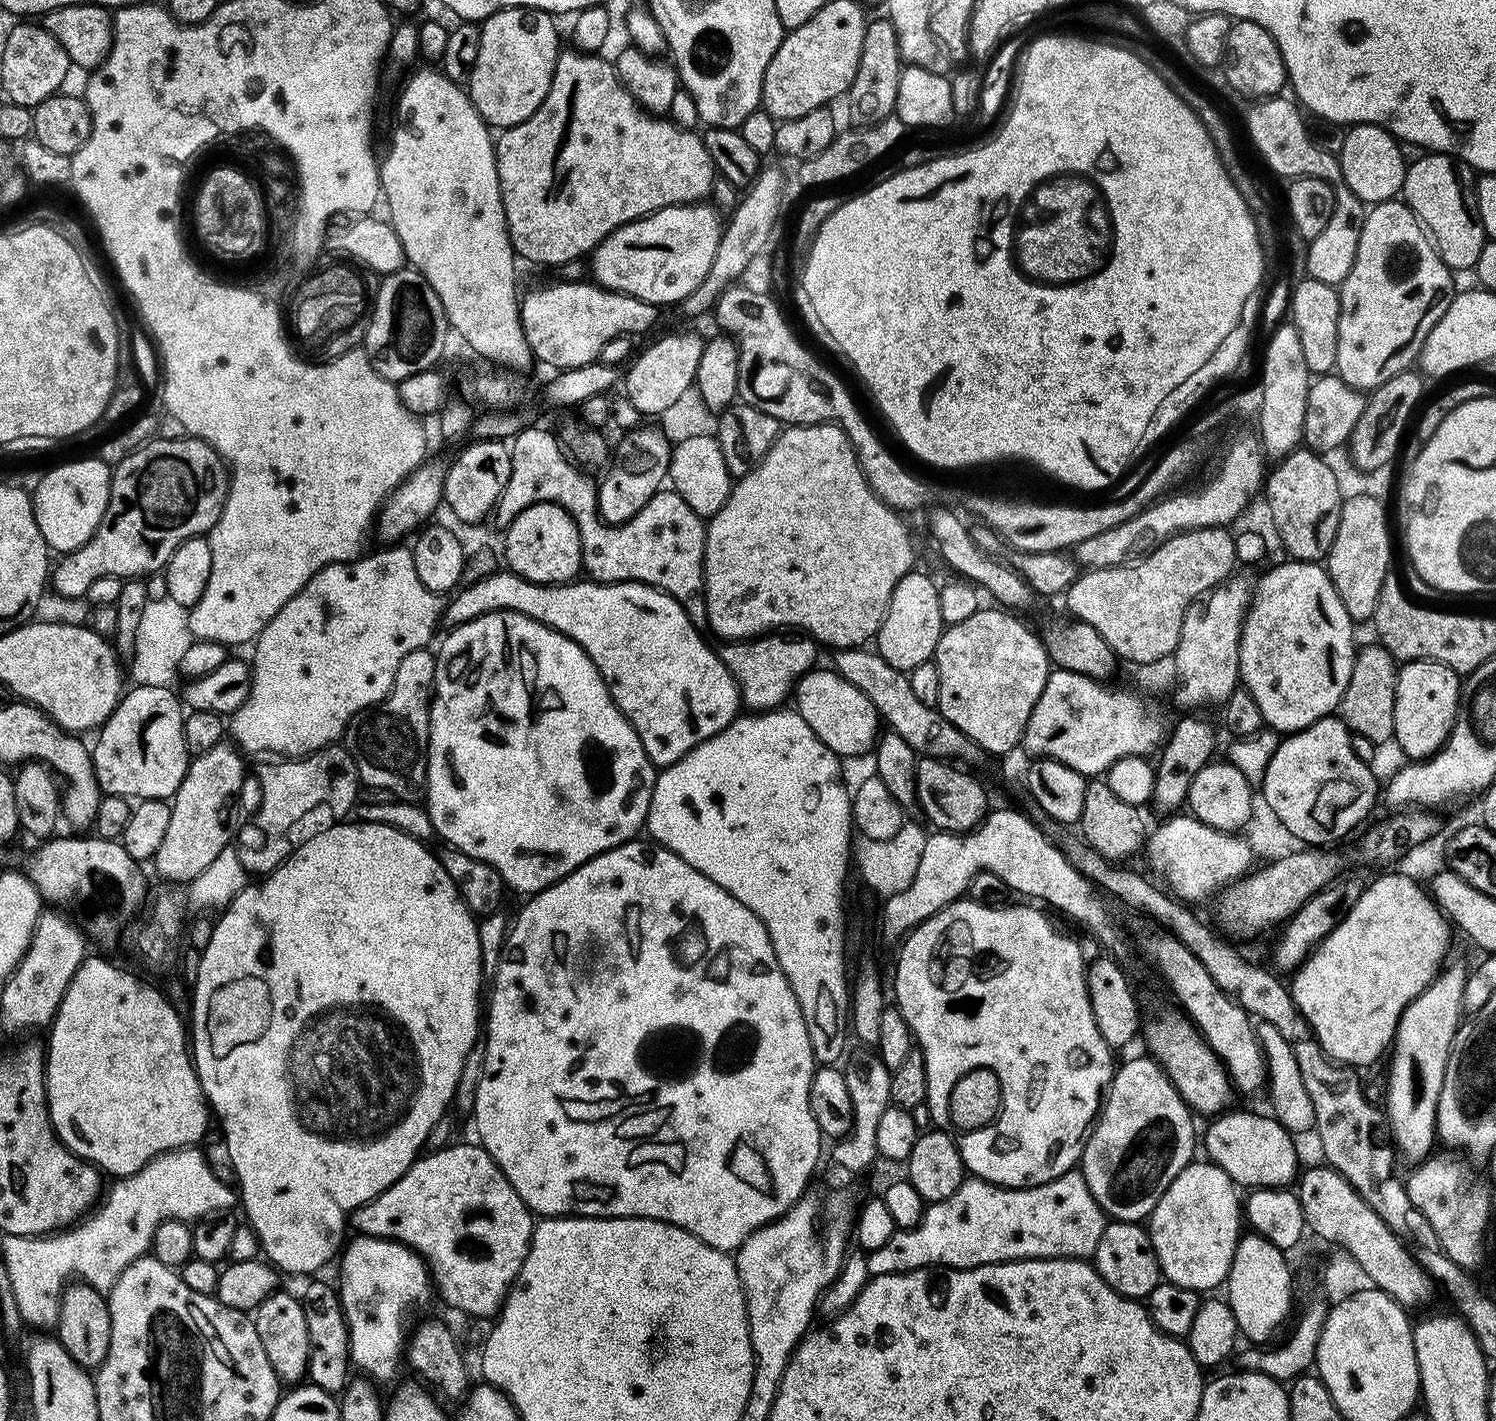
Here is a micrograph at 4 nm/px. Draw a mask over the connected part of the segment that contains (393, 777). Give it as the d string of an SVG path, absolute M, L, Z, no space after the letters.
M423 648L402 658L392 693L383 704L360 713L352 720L342 741L348 747L355 775L368 788L389 792L389 797L415 804L428 787L428 747L432 706L436 690L437 653Z

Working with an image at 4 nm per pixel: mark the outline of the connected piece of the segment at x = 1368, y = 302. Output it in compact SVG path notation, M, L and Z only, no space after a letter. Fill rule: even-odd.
M1403 202L1377 204L1369 211L1366 226L1362 230L1362 242L1358 246L1358 262L1354 262L1354 270L1350 270L1350 278L1340 285L1340 321L1338 322L1338 362L1336 372L1346 386L1356 389L1357 392L1371 394L1381 388L1386 382L1398 378L1402 373L1409 371L1419 361L1420 352L1426 346L1426 338L1430 338L1430 330L1442 322L1442 314L1450 310L1452 299L1458 294L1452 281L1453 271L1442 262L1435 244L1426 244L1428 234L1416 230L1420 220L1408 209ZM1396 246L1412 246L1418 250L1420 266L1418 274L1412 276L1406 284L1396 284L1386 274L1388 256Z

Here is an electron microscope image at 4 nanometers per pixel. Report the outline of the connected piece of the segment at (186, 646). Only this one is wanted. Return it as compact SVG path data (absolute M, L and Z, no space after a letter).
M169 598L148 602L138 627L132 655L132 676L136 686L171 687L174 684L174 678L179 677L180 664L196 640L188 617L189 613Z

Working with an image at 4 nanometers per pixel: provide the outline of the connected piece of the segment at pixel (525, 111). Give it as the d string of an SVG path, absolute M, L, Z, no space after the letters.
M507 8L483 21L480 33L482 46L478 50L478 66L474 66L474 74L470 81L472 105L478 110L480 117L493 130L507 130L534 118L534 114L546 102L546 94L550 94L550 86L554 82L556 63L560 61L562 45L560 32L556 29L557 17L551 12L534 10L533 8Z

